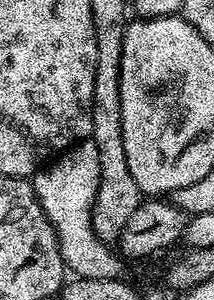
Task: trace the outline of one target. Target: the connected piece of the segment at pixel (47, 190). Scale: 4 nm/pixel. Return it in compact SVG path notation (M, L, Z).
M80 141L75 148L41 168L31 181L39 205L55 230L64 267L82 280L120 279L124 275L124 261L116 251L108 249L110 247L99 239L92 226L92 208L100 185L100 158L94 141Z

